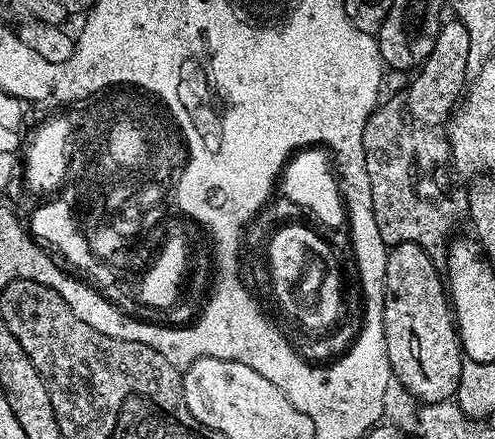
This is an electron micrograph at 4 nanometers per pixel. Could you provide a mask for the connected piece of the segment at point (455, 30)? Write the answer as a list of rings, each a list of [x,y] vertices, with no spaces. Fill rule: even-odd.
[[[457,19],[443,20],[442,29],[436,35],[436,47],[432,47],[428,59],[411,76],[415,77],[411,79],[410,86],[387,101],[385,98],[364,127],[364,151],[372,187],[372,211],[376,215],[376,227],[380,227],[380,239],[384,239],[387,247],[416,243],[439,269],[447,261],[449,243],[453,236],[451,233],[456,223],[461,218],[463,220],[469,212],[467,190],[458,187],[450,177],[452,158],[445,126],[467,88],[471,69],[468,27],[464,27],[464,23]]]

